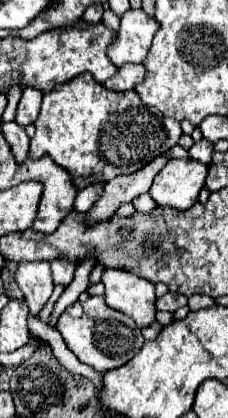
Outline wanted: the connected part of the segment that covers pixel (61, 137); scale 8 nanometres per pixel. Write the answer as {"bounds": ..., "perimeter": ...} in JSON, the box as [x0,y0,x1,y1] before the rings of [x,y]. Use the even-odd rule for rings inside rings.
{"bounds":[30,74,180,182],"perimeter":[[[80,74],[44,92],[36,134],[30,140],[30,158],[40,159],[48,150],[48,156],[74,178],[98,178],[108,182],[120,174],[140,170],[156,156],[176,146],[180,136],[180,122],[148,112],[134,90],[114,92],[98,84],[92,74]]]}

